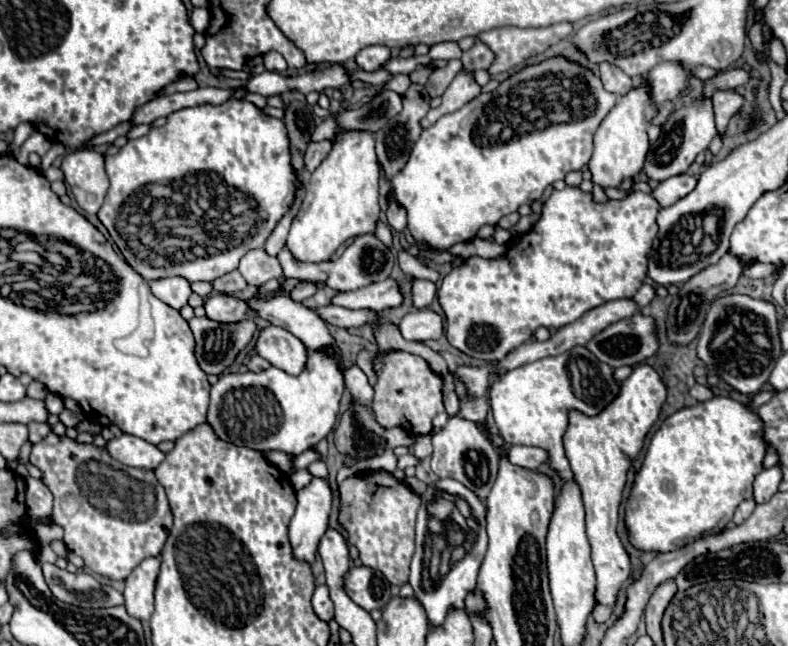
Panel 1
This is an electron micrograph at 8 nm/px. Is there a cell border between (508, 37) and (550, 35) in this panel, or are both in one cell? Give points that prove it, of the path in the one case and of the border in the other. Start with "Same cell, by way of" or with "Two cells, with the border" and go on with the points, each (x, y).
Same cell, by way of (528, 36)

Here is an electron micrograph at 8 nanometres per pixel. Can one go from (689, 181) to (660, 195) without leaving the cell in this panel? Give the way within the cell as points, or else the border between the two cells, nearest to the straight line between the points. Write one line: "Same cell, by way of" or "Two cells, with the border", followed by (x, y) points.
Same cell, by way of (687, 178)

